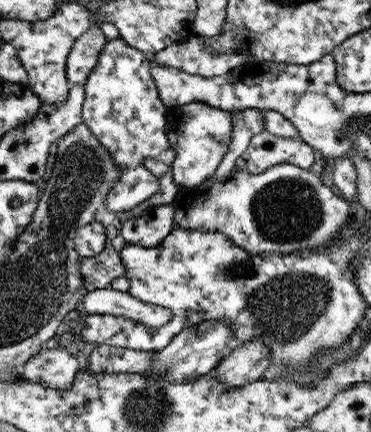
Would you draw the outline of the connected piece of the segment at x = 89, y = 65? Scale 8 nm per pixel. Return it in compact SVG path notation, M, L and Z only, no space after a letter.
M96 25L91 26L81 38L74 41L66 64L66 75L70 85L85 86L107 41L103 31Z

